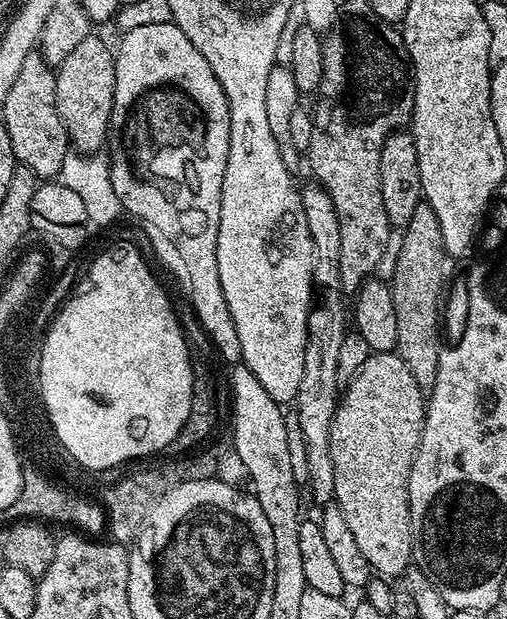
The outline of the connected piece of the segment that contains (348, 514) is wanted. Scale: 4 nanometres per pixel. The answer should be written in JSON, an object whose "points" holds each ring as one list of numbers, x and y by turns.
{"points":[[372,352,371,357,361,366,361,370,353,379,346,381,341,392,341,399,338,401,333,426,329,434,329,454,333,454,333,486,335,494,334,503,338,504,341,514,345,514,345,523,348,524,353,539,357,541,357,546,361,549,361,554,365,554,365,559,369,561,372,573,384,578,402,577,406,568,412,567,411,559,411,507,409,506,409,474,415,461,415,454,419,450,419,439,423,433,423,417,425,415,425,394,417,386,413,374,409,374,409,366,405,366,399,353,393,352]]}

